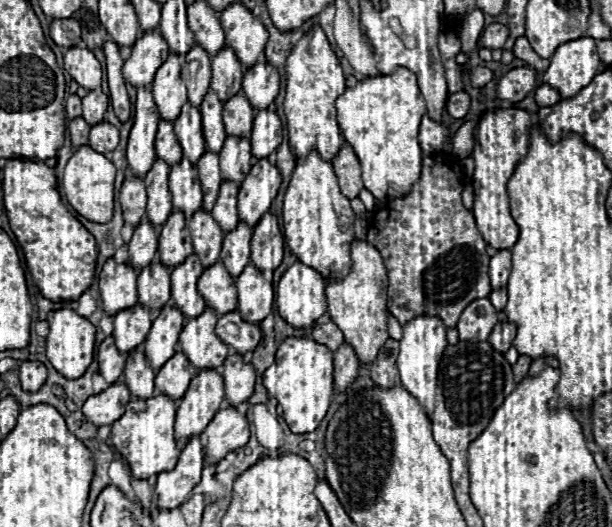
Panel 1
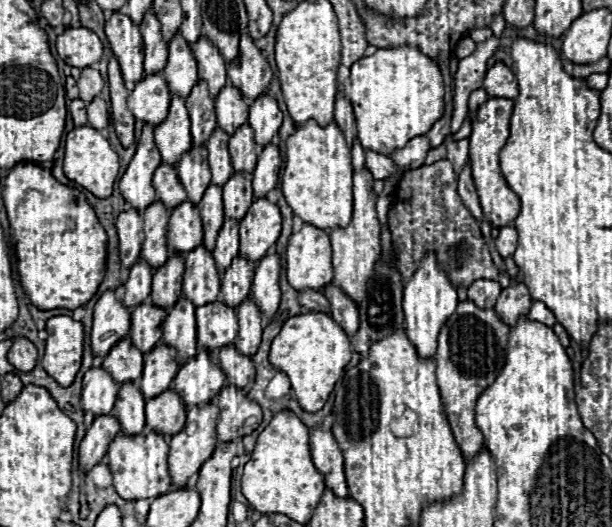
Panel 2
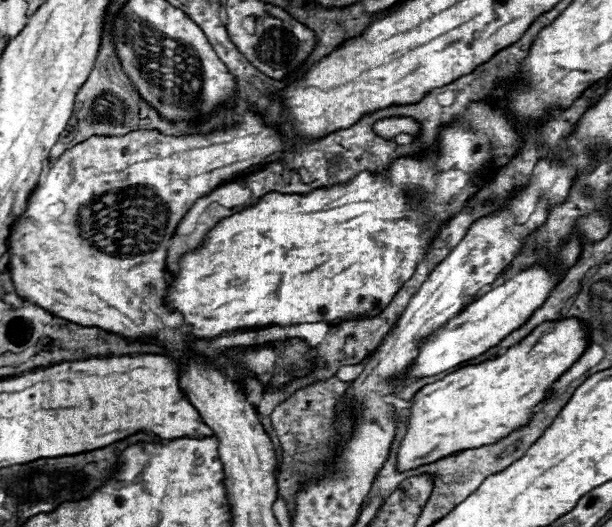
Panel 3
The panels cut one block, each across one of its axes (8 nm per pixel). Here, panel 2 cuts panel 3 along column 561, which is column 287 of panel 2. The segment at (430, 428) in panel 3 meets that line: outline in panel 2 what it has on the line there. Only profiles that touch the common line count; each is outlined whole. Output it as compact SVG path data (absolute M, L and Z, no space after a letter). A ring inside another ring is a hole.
M306 312L284 322L270 348L270 366L290 378L294 392L292 396L300 402L302 410L314 414L326 404L334 384L340 380L346 364L350 362L350 354L350 340L332 316L322 312Z

